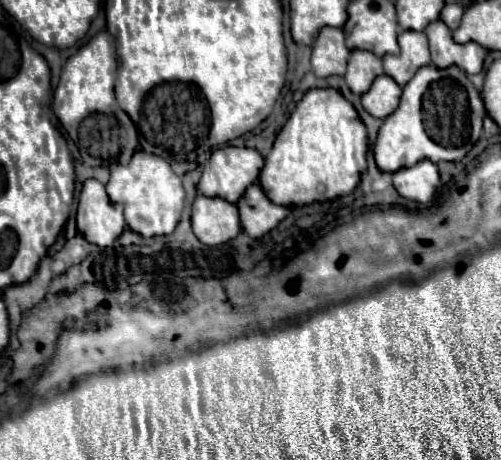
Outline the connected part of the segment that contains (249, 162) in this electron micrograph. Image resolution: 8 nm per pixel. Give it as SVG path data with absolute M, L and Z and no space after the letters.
M226 146L212 152L198 182L198 192L206 196L218 196L232 204L244 194L244 190L258 180L264 166L264 158L254 148Z

